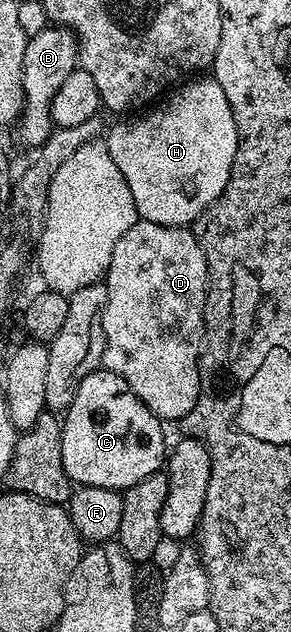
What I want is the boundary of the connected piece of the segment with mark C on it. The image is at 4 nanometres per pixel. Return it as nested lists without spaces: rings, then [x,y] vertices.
[[[100,368],[85,376],[62,423],[61,460],[72,483],[79,486],[122,492],[164,465],[164,423],[113,372]]]

